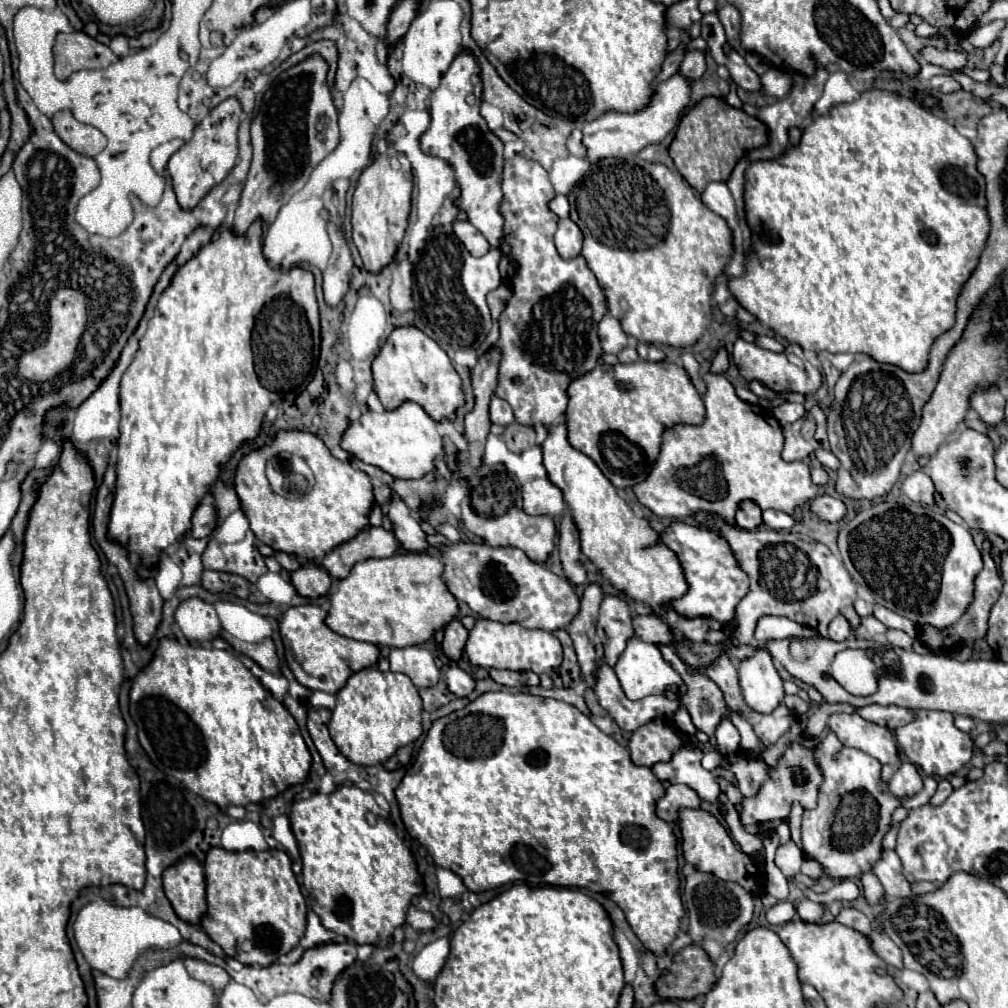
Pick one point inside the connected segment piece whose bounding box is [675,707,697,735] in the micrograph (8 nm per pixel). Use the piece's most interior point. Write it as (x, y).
(682, 720)

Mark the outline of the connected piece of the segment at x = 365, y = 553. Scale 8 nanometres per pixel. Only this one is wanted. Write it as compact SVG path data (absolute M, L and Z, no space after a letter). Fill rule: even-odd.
M367 527L359 531L353 539L341 543L335 547L327 557L321 561L321 565L331 573L333 579L343 579L349 575L351 567L357 561L365 561L371 557L391 557L397 551L397 539L391 529L379 527Z

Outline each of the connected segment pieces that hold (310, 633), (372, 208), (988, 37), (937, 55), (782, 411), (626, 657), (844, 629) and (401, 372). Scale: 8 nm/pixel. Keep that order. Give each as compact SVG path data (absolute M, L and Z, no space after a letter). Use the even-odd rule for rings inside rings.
M315 605L289 607L279 619L279 633L285 647L285 659L295 679L309 687L325 693L337 693L349 675L361 671L369 665L375 665L379 659L379 647L363 641L355 641L331 631L325 625L325 611Z
M389 143L387 151L375 155L373 163L363 169L357 181L357 189L353 193L353 217L351 217L353 243L357 245L367 271L379 271L391 263L397 245L401 243L407 229L411 191L413 191L411 163Z
M993 21L993 23L987 23L987 25L983 25L983 27L971 29L971 31L967 33L967 39L969 39L969 43L971 43L973 47L985 49L997 41L997 35L999 35L1001 29L1003 29L1003 23Z
M927 45L921 49L921 57L927 61L927 63L933 63L933 65L939 65L947 71L955 71L955 69L961 69L965 65L965 53L963 51L953 51L953 49L937 49L933 45Z
M781 403L781 405L773 407L771 413L781 425L785 425L785 423L793 423L793 421L801 419L805 415L805 407L799 403Z
M635 635L627 641L627 649L619 657L619 661L615 665L615 673L629 699L643 699L647 695L665 695L669 699L679 699L679 695L685 691L683 679L661 657L661 651L657 649L657 645L645 643L643 639L639 639Z
M837 615L831 623L829 623L829 639L833 641L845 641L851 637L851 627L847 623L847 619L843 615Z
M407 325L397 327L387 337L385 345L373 359L373 379L375 379L375 393L379 395L385 409L395 409L403 401L415 401L419 403L431 419L451 419L455 415L455 409L463 403L463 391L461 391L461 377L451 365L451 359L447 353L421 329Z

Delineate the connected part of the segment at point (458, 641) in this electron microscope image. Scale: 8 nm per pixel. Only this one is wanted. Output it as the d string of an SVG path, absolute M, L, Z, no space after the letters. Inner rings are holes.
M453 619L447 627L445 627L445 637L443 637L443 653L447 657L451 657L453 661L459 659L465 641L467 641L467 629L463 627L463 623L459 619Z

